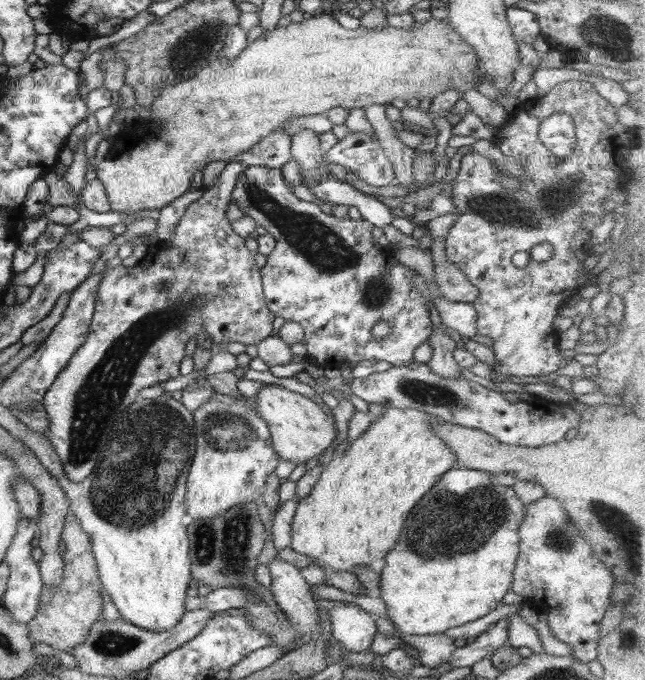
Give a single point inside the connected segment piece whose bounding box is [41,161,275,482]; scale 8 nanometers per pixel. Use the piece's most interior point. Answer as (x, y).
(134, 341)

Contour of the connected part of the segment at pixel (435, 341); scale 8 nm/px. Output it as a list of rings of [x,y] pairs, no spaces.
[[[444,324],[440,328],[434,328],[428,339],[433,354],[427,366],[442,378],[462,378],[462,368],[452,353],[457,348],[457,342],[446,336],[444,328]]]

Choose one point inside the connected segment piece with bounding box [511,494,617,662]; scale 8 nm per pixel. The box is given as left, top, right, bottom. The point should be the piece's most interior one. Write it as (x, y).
(557, 570)

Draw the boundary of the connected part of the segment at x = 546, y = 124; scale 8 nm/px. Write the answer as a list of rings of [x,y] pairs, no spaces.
[[[564,113],[551,114],[539,126],[538,138],[552,156],[564,159],[577,148],[575,121]]]

